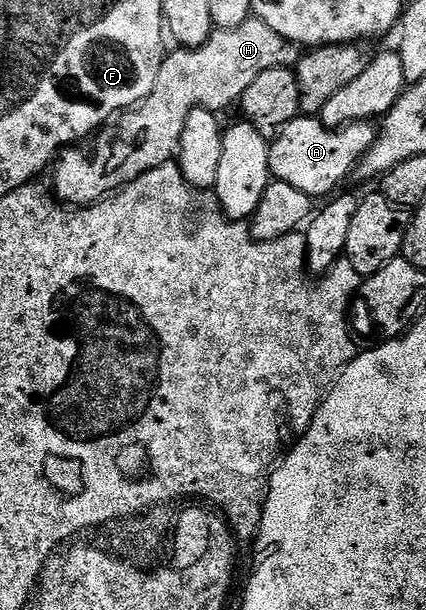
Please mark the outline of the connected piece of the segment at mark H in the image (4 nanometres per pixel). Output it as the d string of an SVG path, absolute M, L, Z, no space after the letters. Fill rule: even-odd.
M250 18L247 22L243 22L243 26L235 26L234 28L217 28L211 34L211 38L207 38L207 42L203 46L198 48L183 48L178 47L176 52L168 53L162 59L161 69L159 70L159 78L157 79L157 85L155 90L151 90L151 94L147 99L141 101L135 108L126 108L124 112L120 113L116 117L115 123L110 122L100 129L99 136L103 139L109 140L109 164L105 161L105 156L101 152L73 152L77 150L69 150L60 157L57 167L63 171L57 176L57 188L55 187L55 196L60 203L66 206L72 206L78 210L82 208L88 208L91 204L96 204L98 200L104 200L106 196L110 195L114 190L124 188L130 180L139 178L143 174L147 174L147 170L155 170L155 166L163 166L170 163L176 157L177 153L181 151L181 139L183 138L183 126L187 122L187 118L191 114L191 110L196 108L206 108L212 112L221 114L224 113L224 108L229 108L240 101L241 95L247 90L247 86L251 86L251 82L255 82L255 78L259 78L259 74L263 74L263 70L275 70L276 68L293 68L299 61L301 61L303 55L302 45L293 44L290 40L285 40L279 34L275 34L275 30L271 30L271 26L267 26L267 22L256 18Z

